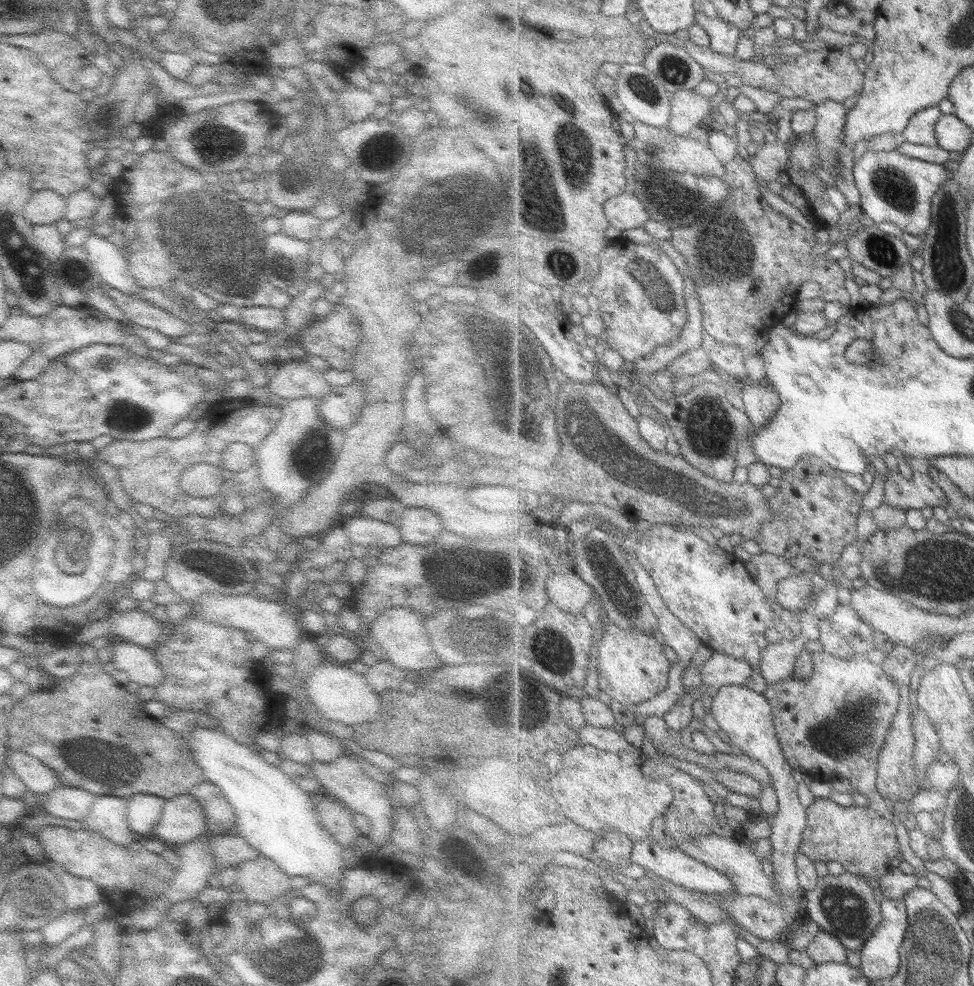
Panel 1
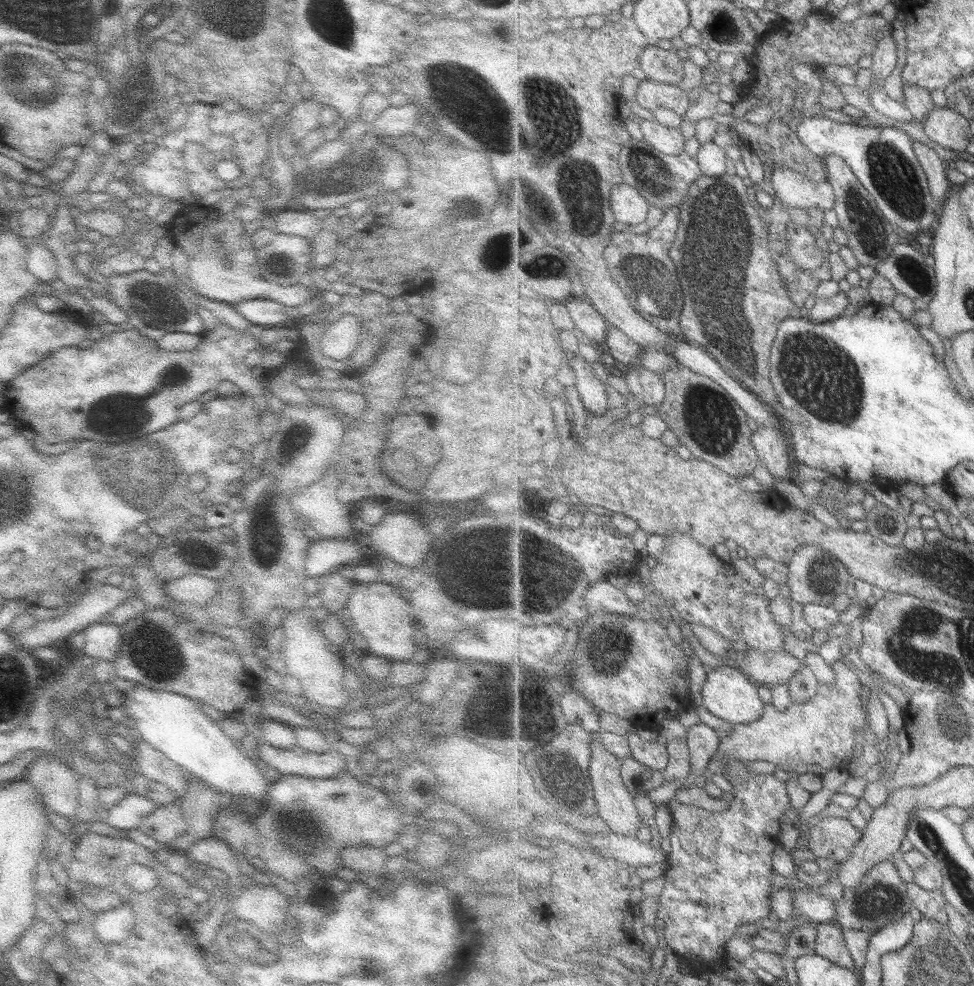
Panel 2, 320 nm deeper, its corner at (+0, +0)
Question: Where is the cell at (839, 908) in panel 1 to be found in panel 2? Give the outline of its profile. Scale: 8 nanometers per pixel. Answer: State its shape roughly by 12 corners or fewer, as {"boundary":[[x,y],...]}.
{"boundary":[[892,858],[854,891],[861,922],[879,928],[914,907]]}

